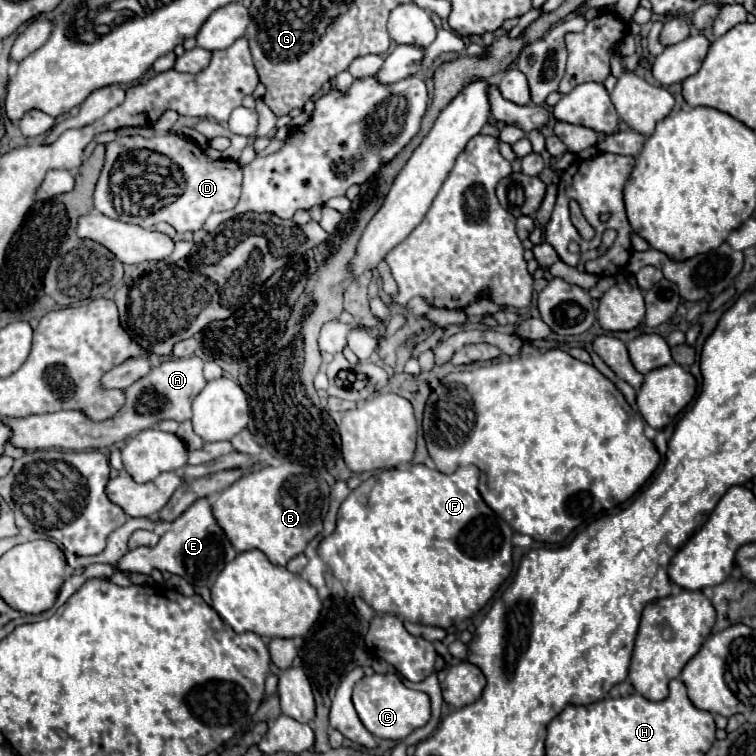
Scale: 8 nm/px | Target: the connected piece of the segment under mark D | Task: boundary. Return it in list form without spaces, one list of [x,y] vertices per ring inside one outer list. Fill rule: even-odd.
[[[162,134],[162,136],[152,136],[152,138],[142,138],[142,136],[124,136],[124,138],[116,138],[114,142],[106,144],[106,164],[102,168],[102,174],[98,178],[94,190],[94,206],[116,220],[126,220],[124,212],[118,212],[114,208],[114,200],[112,200],[112,190],[110,190],[110,172],[118,160],[118,156],[130,152],[130,150],[152,150],[158,152],[166,158],[170,158],[176,166],[180,166],[180,170],[184,172],[184,180],[186,186],[182,190],[180,196],[176,196],[176,200],[164,208],[160,208],[158,212],[144,212],[142,218],[138,216],[130,216],[128,220],[138,220],[138,224],[144,224],[142,220],[148,218],[148,222],[144,226],[152,228],[158,222],[168,222],[170,226],[176,228],[176,232],[196,232],[202,228],[204,220],[210,216],[210,212],[220,212],[220,210],[230,210],[236,206],[238,198],[240,198],[240,184],[242,184],[242,168],[238,162],[232,160],[208,160],[208,156],[202,152],[202,148],[196,142],[184,140],[178,134]]]

